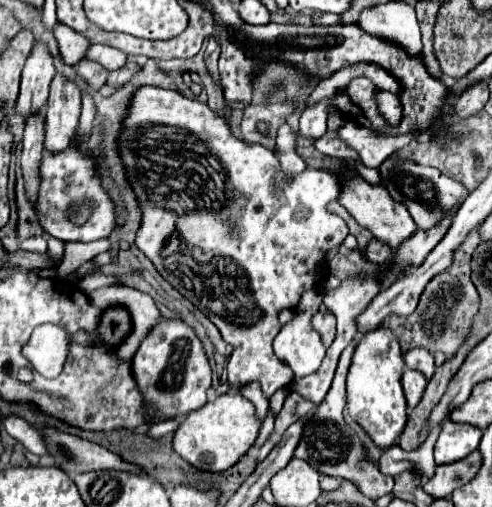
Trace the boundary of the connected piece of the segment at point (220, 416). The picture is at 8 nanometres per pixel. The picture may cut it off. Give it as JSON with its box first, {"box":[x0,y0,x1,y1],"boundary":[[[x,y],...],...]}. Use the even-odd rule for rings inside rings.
{"box":[172,392,260,472],"boundary":[[[228,392],[188,414],[174,432],[172,448],[180,458],[196,466],[198,470],[224,472],[248,452],[258,436],[258,430],[260,422],[254,418],[254,404],[240,392]]]}

